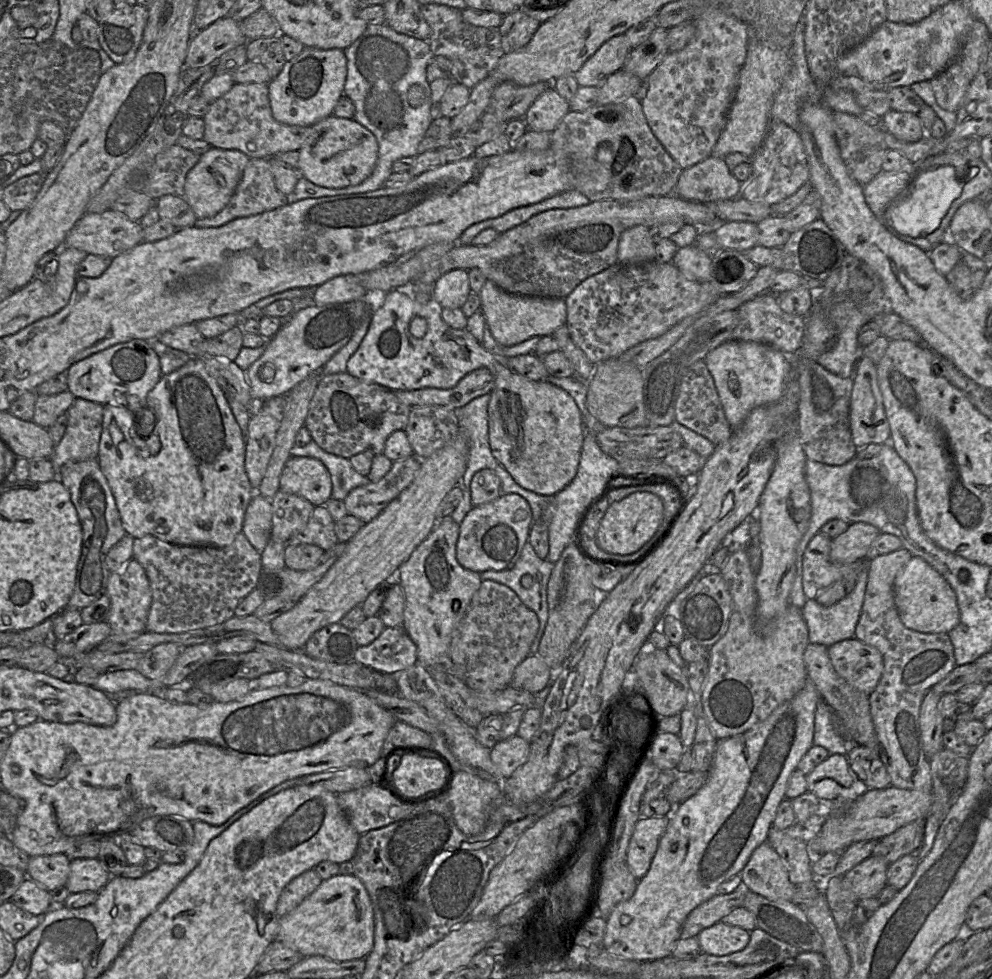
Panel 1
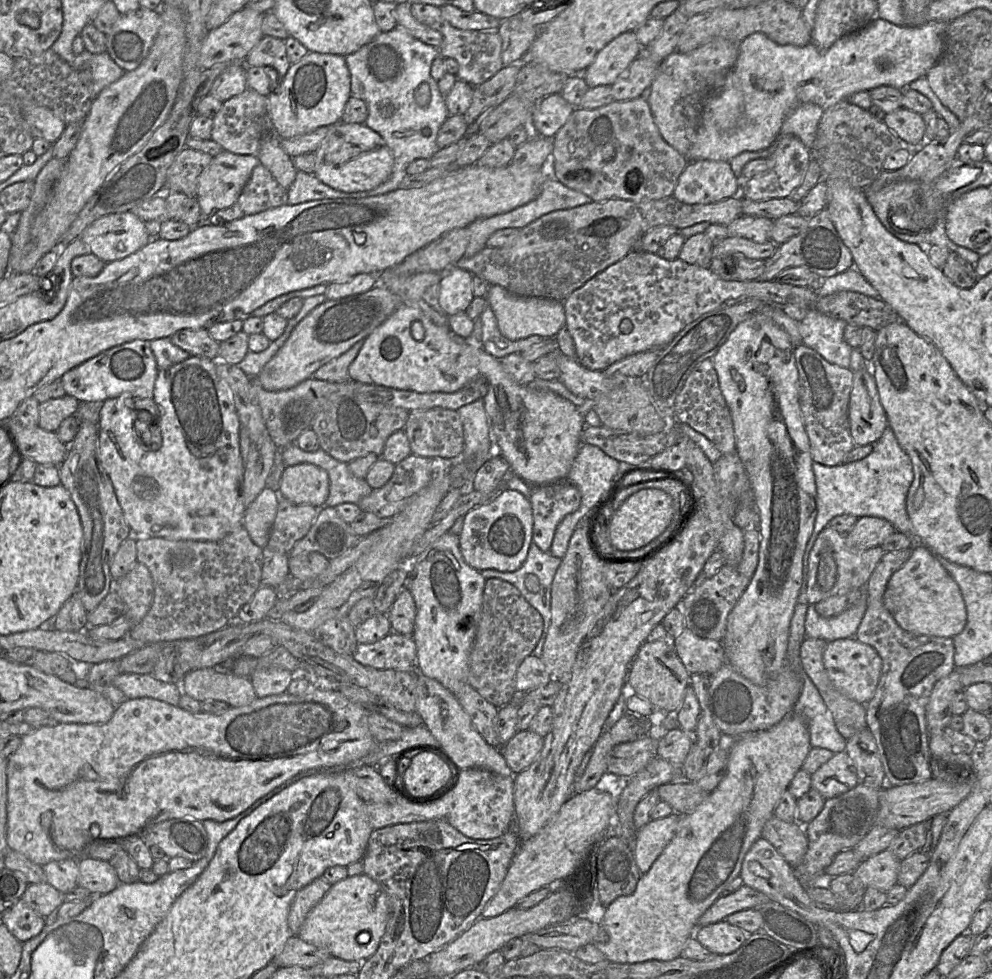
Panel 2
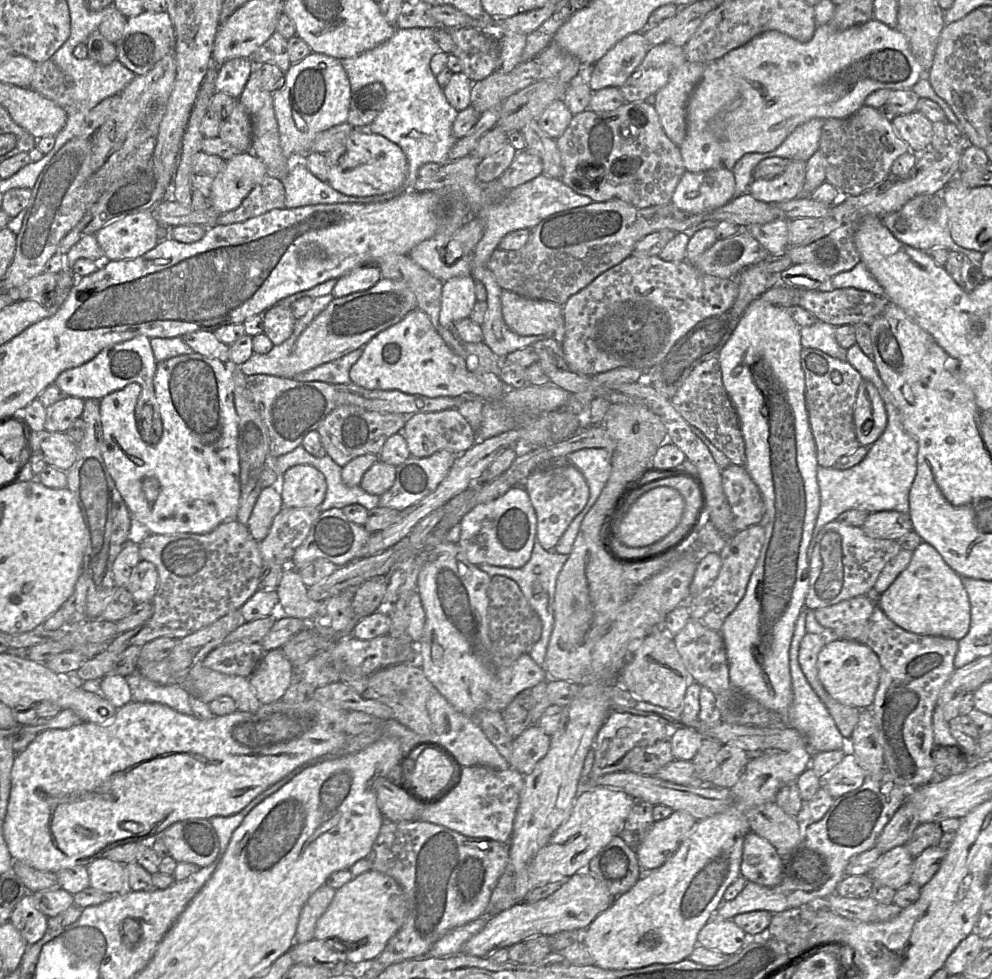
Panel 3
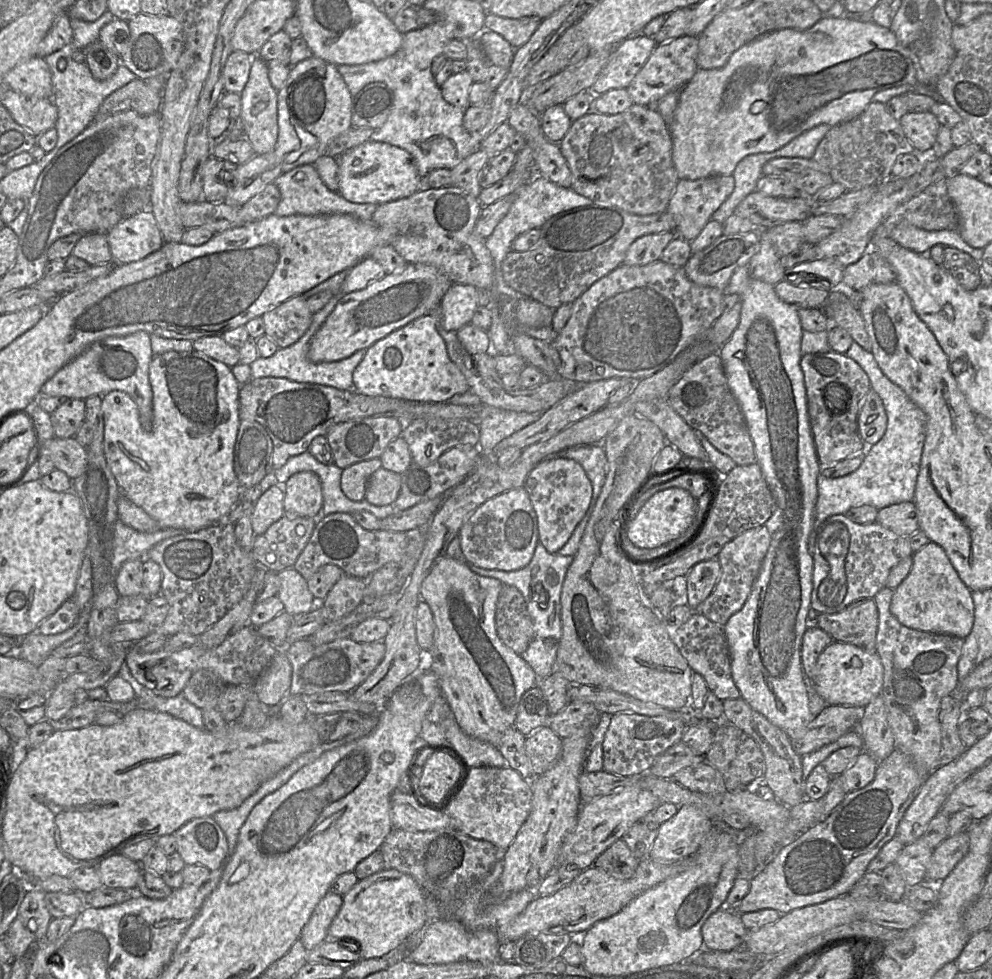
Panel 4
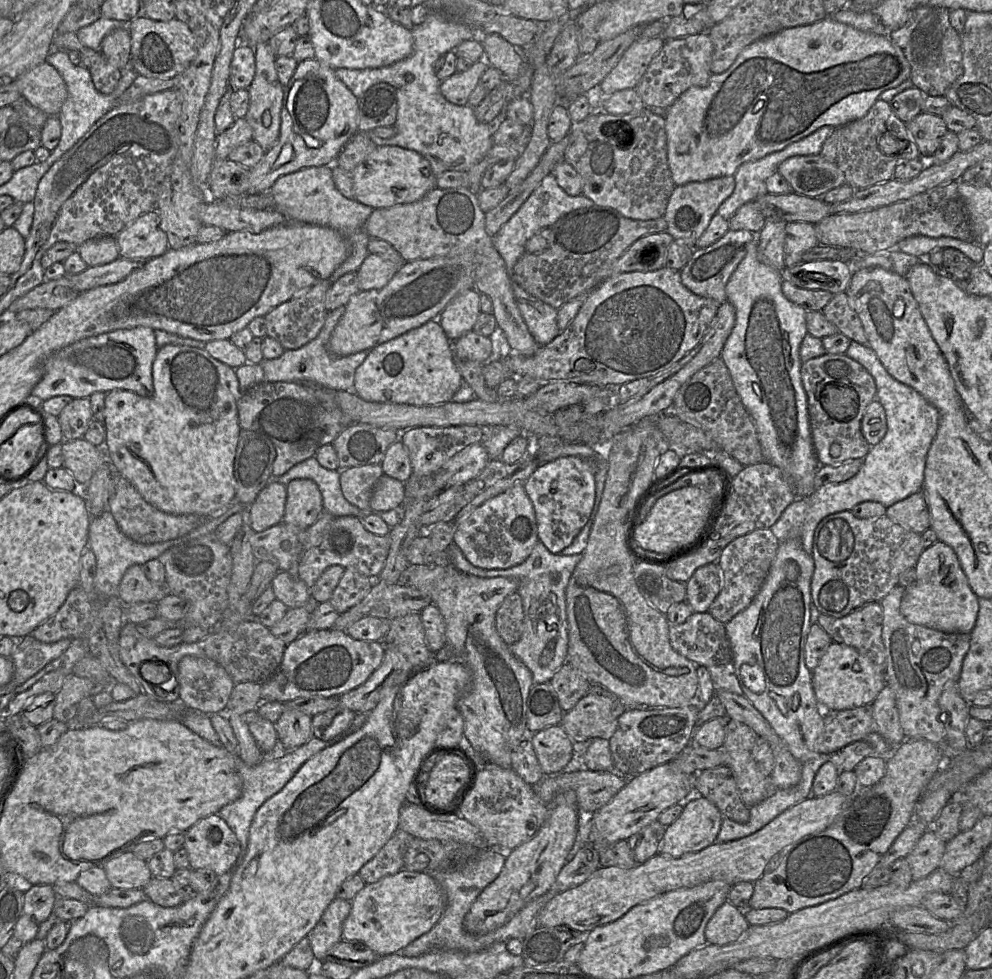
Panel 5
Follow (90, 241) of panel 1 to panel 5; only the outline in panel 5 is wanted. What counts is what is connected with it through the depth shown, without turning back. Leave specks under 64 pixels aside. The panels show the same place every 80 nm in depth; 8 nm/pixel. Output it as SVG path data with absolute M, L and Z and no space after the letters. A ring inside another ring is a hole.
M156 210L147 212L116 236L121 258L146 261L164 254L168 249L166 233L160 227L160 217Z

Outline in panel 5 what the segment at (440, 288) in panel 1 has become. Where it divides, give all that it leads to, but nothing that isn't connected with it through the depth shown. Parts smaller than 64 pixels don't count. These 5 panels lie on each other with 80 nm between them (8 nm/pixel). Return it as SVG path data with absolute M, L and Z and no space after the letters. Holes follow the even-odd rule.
M476 289L467 290L453 298L437 316L451 342L473 330L481 312L479 295Z

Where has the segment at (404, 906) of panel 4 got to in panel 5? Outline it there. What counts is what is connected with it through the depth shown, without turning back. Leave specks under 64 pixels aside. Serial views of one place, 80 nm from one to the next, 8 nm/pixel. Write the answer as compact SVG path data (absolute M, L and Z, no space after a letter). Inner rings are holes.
M401 870L366 884L351 905L350 914L342 926L342 941L360 942L379 956L387 956L428 933L442 917L445 899L440 885L431 875Z

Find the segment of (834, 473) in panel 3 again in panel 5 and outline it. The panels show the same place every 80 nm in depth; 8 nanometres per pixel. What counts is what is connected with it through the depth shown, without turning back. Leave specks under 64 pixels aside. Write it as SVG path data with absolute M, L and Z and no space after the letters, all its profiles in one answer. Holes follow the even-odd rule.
M852 340L845 354L859 362L874 378L876 399L880 401L886 413L887 432L878 444L870 448L862 460L860 470L855 476L845 482L825 484L811 495L797 498L784 510L777 522L770 527L780 542L789 539L799 539L804 551L811 555L815 529L820 521L828 515L842 511L851 511L854 506L864 501L879 502L887 508L922 490L927 453L937 433L939 424L938 410L916 390L894 379L886 371L869 345L862 345Z

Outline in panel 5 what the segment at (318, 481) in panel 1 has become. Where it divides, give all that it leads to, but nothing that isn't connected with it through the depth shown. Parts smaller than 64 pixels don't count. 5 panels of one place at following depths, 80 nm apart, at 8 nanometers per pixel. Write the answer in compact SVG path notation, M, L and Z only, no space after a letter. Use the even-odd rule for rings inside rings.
M295 479L286 485L286 505L282 522L304 531L323 512L323 501L317 484L309 479Z

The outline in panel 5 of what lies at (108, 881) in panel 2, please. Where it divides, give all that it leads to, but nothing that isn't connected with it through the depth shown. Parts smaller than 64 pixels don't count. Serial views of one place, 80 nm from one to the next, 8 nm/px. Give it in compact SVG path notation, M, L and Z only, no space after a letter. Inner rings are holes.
M126 851L108 860L104 865L112 888L142 889L152 878L147 861Z

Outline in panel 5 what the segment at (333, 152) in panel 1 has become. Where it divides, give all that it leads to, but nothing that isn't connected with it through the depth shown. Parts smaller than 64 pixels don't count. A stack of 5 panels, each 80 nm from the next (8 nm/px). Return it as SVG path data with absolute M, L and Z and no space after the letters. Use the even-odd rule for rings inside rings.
M377 146L353 170L351 178L354 200L373 209L416 202L437 187L437 176L430 162L418 152L399 146Z

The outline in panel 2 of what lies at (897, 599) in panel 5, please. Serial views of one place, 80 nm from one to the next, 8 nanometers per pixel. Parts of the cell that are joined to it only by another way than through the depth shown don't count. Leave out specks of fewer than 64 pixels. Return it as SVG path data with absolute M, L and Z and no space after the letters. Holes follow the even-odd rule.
M912 549L885 552L866 587L864 616L854 636L873 647L882 659L882 673L873 698L866 704L867 727L874 736L888 786L916 784L933 778L926 705L937 681L954 669L952 638L916 635L902 629L883 604L891 576L910 558Z

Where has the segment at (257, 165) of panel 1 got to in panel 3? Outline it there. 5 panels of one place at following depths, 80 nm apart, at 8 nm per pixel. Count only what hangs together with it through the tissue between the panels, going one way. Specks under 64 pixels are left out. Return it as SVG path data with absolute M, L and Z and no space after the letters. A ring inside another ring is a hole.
M268 173L250 191L238 208L220 214L216 225L244 222L273 209L282 208L285 208L285 188L281 180Z

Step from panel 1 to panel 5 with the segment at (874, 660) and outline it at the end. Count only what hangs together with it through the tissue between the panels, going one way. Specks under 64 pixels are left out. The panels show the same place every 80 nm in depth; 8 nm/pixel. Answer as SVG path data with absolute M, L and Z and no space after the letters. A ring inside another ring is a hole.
M834 641L812 671L813 691L825 711L870 707L885 685L884 668L878 667L854 648Z

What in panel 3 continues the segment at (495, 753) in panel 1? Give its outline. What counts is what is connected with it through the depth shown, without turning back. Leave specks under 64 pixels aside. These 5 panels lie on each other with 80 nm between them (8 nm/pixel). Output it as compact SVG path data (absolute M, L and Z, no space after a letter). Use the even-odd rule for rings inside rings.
M532 724L514 739L510 768L523 776L532 773L536 764L547 754L550 736L539 726Z

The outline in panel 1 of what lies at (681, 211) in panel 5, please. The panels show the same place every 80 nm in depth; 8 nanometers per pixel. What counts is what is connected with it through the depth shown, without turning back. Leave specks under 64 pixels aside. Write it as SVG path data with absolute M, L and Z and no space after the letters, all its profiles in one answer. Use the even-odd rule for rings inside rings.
M710 156L684 169L674 195L693 202L710 204L740 196L741 182L735 178L724 158Z

